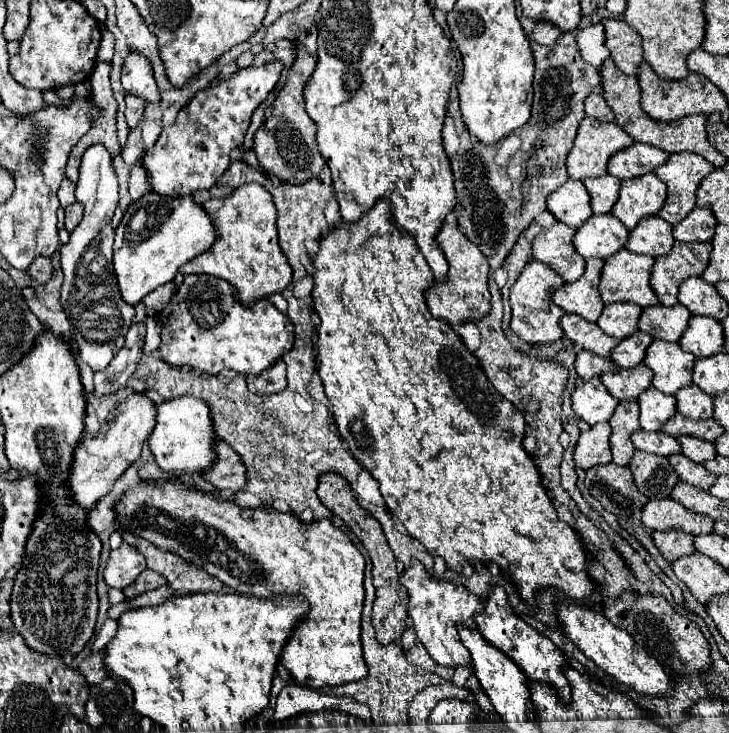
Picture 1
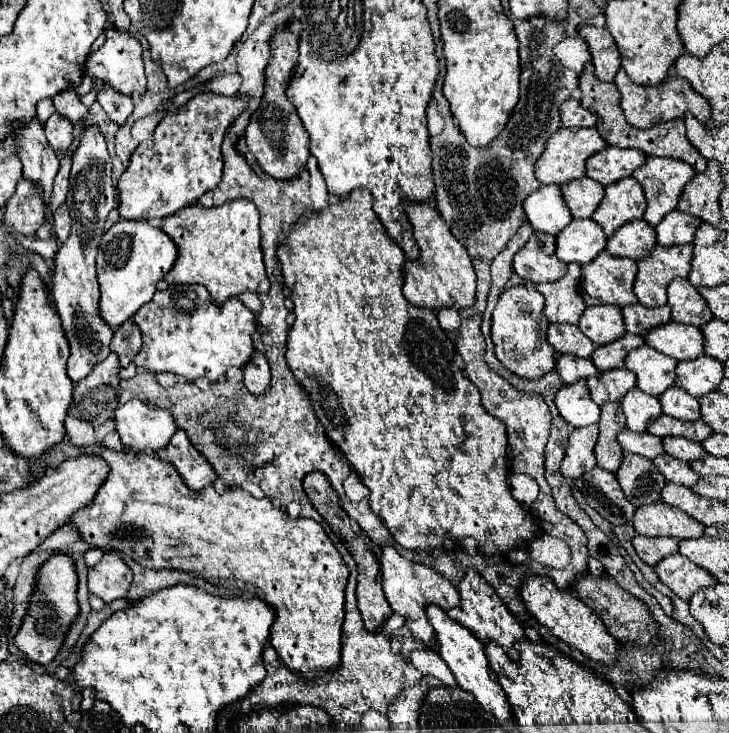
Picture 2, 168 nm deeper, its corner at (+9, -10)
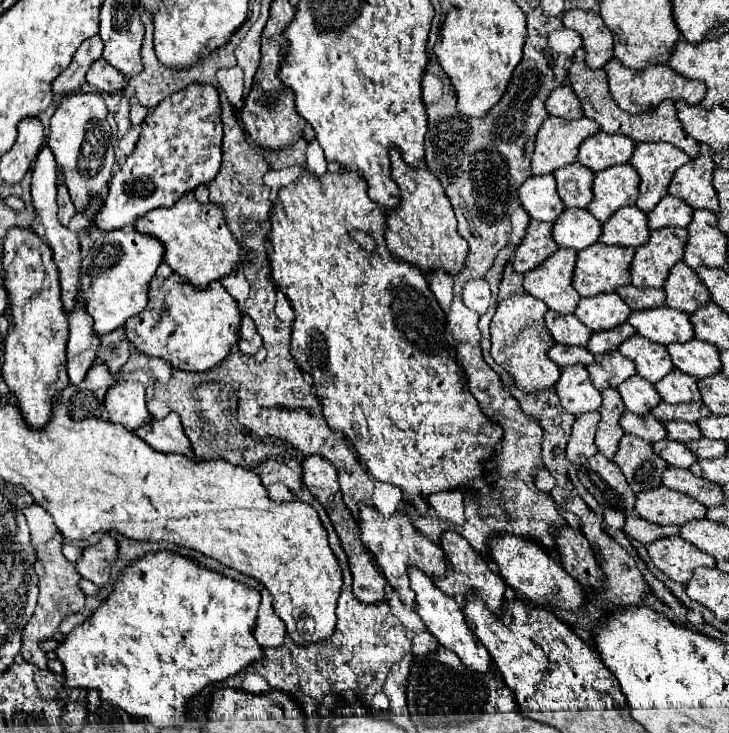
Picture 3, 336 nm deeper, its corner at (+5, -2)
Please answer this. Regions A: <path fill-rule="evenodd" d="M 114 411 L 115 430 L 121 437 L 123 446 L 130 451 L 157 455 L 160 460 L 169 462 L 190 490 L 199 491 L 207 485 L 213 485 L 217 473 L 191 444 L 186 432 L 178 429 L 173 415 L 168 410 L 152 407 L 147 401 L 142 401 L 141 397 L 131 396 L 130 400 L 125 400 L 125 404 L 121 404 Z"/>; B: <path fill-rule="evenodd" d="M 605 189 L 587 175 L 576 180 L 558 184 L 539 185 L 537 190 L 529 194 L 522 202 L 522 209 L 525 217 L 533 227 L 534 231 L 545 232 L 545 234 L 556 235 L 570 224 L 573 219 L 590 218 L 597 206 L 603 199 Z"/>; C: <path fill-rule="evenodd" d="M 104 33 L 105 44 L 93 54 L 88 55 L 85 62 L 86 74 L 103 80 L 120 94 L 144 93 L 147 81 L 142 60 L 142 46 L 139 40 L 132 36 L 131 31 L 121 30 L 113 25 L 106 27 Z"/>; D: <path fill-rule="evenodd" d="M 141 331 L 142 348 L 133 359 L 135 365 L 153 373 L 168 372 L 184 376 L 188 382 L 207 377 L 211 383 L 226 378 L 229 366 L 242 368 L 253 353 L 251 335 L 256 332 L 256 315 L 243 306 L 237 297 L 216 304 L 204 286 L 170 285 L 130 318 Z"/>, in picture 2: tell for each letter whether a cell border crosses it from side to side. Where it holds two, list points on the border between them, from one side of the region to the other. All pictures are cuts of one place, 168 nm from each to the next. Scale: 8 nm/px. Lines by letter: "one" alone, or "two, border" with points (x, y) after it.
A: two, border (177, 428), (167, 442), (156, 454)
B: two, border (559, 185), (561, 200), (573, 218)
C: one
D: one

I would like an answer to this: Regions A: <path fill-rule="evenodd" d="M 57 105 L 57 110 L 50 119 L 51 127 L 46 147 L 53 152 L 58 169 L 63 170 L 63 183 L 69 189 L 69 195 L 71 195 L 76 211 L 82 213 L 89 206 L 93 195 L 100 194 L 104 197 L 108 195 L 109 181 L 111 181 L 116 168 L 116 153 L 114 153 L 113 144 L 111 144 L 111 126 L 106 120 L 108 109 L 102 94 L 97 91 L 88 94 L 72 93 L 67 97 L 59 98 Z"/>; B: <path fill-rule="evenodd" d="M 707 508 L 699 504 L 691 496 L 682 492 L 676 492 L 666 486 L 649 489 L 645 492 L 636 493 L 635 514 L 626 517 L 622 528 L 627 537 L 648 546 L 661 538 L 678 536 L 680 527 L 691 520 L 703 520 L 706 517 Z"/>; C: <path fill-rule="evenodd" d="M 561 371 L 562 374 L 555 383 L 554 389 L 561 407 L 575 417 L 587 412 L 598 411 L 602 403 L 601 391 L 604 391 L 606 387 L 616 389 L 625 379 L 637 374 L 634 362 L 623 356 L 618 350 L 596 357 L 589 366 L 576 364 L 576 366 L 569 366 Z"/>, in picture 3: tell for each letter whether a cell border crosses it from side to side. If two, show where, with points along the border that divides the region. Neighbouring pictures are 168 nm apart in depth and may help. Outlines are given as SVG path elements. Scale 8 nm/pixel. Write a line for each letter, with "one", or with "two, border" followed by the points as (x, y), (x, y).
A: one
B: two, border (635, 514), (649, 522), (680, 526)
C: two, border (586, 367), (590, 381), (600, 391)

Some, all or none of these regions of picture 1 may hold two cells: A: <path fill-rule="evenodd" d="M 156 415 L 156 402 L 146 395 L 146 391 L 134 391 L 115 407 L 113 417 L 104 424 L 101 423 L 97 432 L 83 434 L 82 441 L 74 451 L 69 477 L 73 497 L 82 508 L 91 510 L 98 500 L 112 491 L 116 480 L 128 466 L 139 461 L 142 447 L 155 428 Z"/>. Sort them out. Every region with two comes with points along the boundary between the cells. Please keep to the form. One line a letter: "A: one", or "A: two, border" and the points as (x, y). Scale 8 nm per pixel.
A: one

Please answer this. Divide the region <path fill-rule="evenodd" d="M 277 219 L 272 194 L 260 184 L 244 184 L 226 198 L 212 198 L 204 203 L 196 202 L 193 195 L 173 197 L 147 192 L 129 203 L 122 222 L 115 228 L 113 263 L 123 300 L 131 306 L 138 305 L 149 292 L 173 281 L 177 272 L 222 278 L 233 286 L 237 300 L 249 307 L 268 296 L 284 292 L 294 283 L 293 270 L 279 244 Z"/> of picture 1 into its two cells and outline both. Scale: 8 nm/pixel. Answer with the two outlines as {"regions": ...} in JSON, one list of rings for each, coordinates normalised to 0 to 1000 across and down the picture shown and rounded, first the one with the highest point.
{"regions":[[[[342,250],[322,256],[310,270],[291,270],[276,281],[281,284],[296,314],[294,336],[248,363],[252,375],[287,374],[310,382],[324,397],[325,409],[347,419],[355,409],[387,400],[401,382],[401,364],[383,333],[380,285],[373,265],[357,254]]],[[[202,262],[177,277],[166,300],[158,311],[156,371],[167,407],[180,417],[189,416],[217,390],[237,383],[248,363],[285,344],[296,330],[294,306],[265,266],[237,269]]]]}

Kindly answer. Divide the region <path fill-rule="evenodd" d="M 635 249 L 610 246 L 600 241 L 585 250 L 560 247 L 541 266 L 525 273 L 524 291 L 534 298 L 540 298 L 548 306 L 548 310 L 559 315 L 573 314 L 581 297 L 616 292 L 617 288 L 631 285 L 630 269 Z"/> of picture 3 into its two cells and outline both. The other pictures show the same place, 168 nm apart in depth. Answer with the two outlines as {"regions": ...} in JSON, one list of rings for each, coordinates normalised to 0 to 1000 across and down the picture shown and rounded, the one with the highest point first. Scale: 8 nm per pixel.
{"regions":[[[[818,330],[802,341],[791,342],[791,359],[786,370],[786,392],[797,405],[819,404],[845,398],[846,393],[866,389],[866,360],[871,351],[871,340],[853,336],[837,336],[827,330]]],[[[765,338],[742,363],[719,375],[719,397],[741,407],[767,430],[789,427],[797,402],[786,392],[786,370],[791,359],[791,342]]]]}

